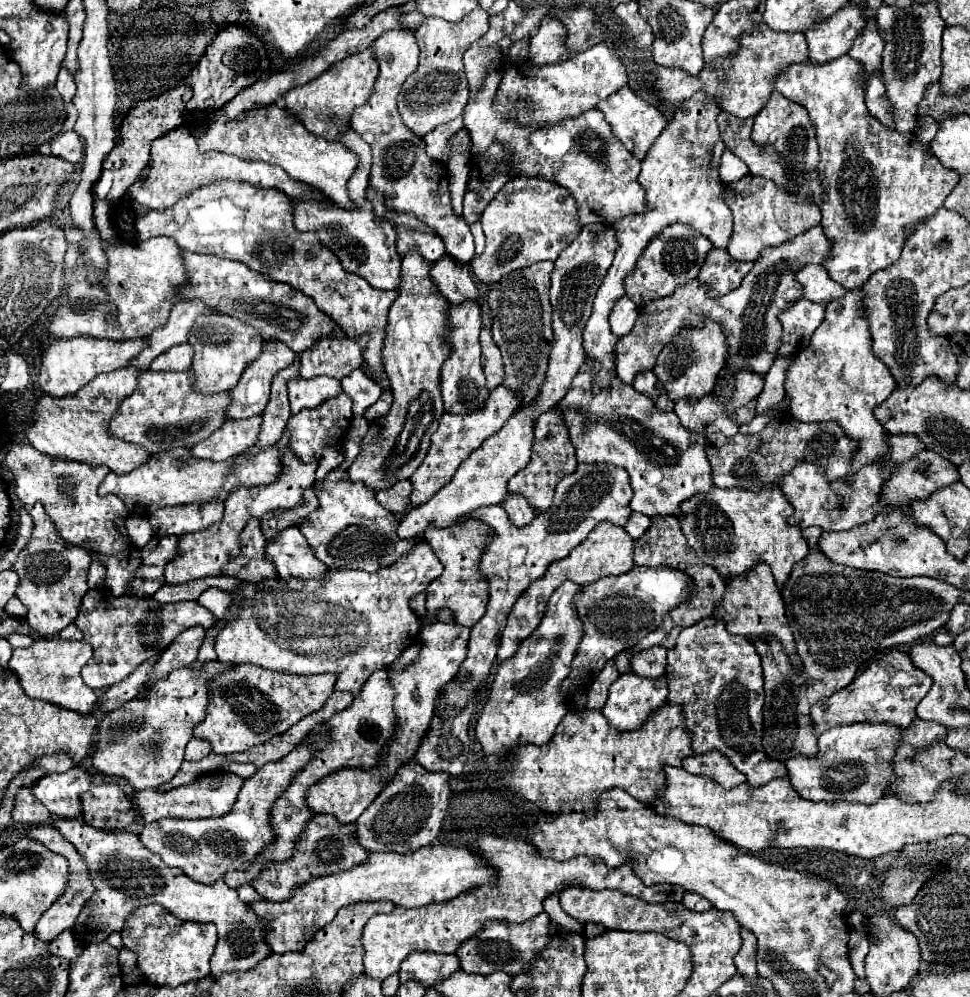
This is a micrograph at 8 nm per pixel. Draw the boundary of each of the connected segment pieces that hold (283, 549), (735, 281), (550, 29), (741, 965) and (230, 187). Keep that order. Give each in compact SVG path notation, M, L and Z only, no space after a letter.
M297 526L285 528L275 542L267 542L267 556L273 558L283 580L325 580L329 574Z
M713 248L699 272L699 282L707 288L707 298L721 298L735 290L751 268L753 262L737 262L727 250Z
M545 16L541 20L537 34L529 40L527 60L535 66L569 60L573 52L569 50L565 38L567 38L567 28L563 26L563 22L557 18Z
M741 930L741 938L743 938L743 946L737 952L737 956L733 958L737 972L745 978L745 980L753 980L757 978L757 968L755 968L755 936L749 930Z
M223 180L195 190L195 194L181 198L167 210L149 210L137 220L137 238L169 236L175 238L181 250L239 260L255 272L299 288L303 294L315 298L317 306L343 328L347 338L369 336L367 350L363 350L365 366L371 374L381 374L387 312L399 292L377 290L367 280L345 272L339 258L327 246L319 244L315 230L299 232L295 228L293 208L293 200L283 190L255 190L255 186L245 182Z

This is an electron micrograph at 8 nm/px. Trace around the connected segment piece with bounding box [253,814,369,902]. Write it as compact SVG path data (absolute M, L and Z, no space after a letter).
M329 814L315 816L307 824L307 828L303 830L303 834L299 838L299 844L295 846L295 854L283 864L267 866L267 870L263 872L263 878L259 878L259 882L255 882L253 888L263 898L281 902L281 900L291 898L291 892L297 886L303 886L303 884L311 882L313 878L343 872L343 870L351 870L351 868L359 866L361 862L365 862L369 858L369 852L359 844L359 840L355 836L355 830L357 830L355 822L343 824L343 822L337 822L337 818L329 816Z

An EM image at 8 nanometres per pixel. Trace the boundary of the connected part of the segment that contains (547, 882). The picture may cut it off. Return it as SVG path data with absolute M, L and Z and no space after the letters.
M481 836L467 848L483 854L489 864L499 872L499 882L495 886L479 886L475 890L463 892L457 898L443 904L427 904L423 908L395 908L391 914L375 914L363 930L363 966L365 974L371 978L385 980L387 976L399 972L399 964L413 952L455 952L465 940L477 936L487 920L505 922L527 922L543 912L543 902L551 894L563 888L589 888L589 890L617 890L649 904L657 902L681 902L685 896L683 886L673 884L653 884L645 886L633 870L633 862L625 862L619 868L609 868L601 860L579 856L565 862L555 862L545 858L539 850L523 840L505 840L497 836Z

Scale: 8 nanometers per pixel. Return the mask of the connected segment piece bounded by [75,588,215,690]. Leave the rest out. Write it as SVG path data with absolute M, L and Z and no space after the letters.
M107 588L89 590L75 618L83 640L93 646L93 658L85 664L81 676L93 690L111 688L127 678L127 674L133 674L139 664L159 656L187 628L199 624L207 630L211 622L215 622L215 616L199 604L161 604L153 598L115 598L107 594Z

